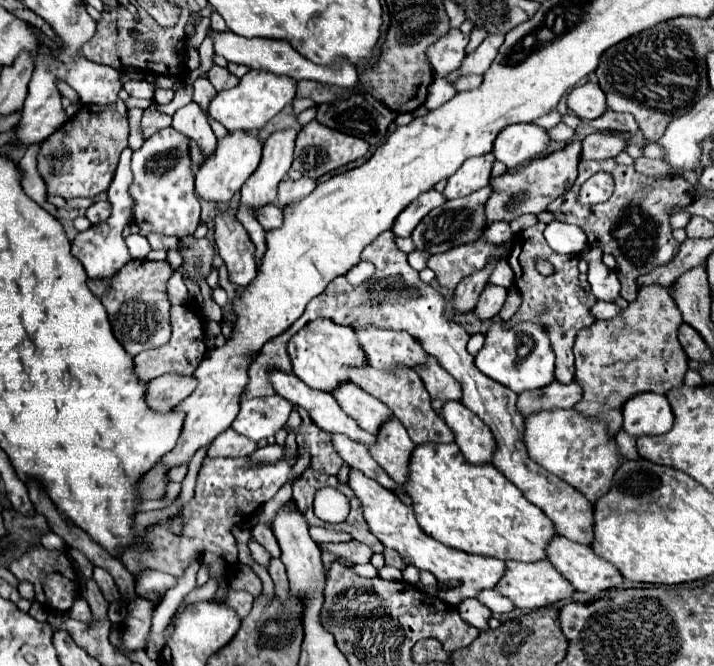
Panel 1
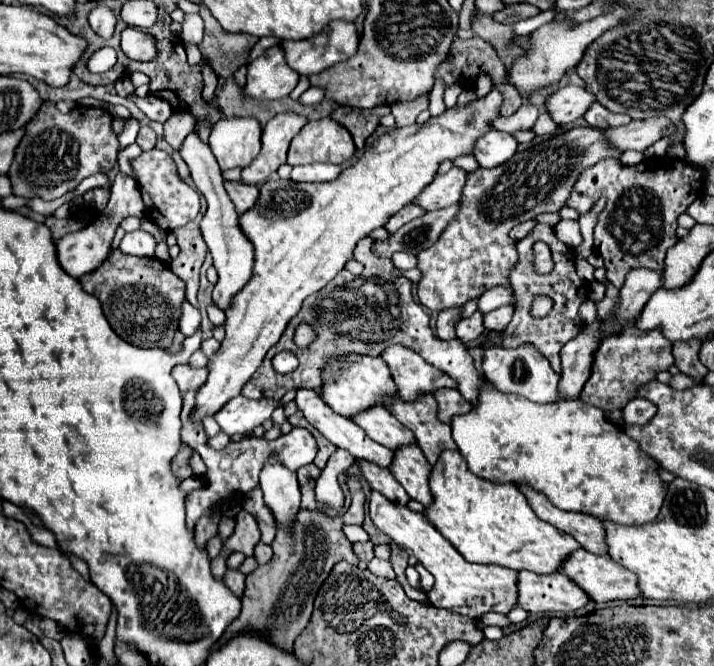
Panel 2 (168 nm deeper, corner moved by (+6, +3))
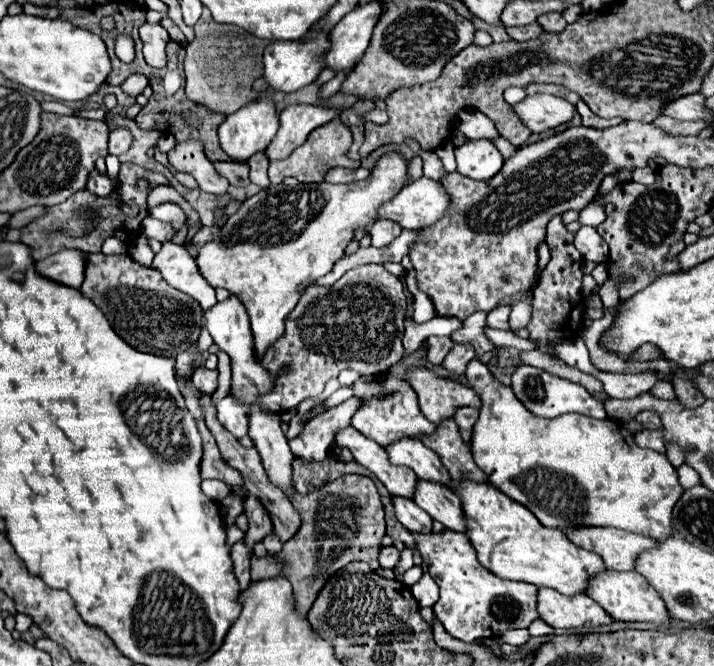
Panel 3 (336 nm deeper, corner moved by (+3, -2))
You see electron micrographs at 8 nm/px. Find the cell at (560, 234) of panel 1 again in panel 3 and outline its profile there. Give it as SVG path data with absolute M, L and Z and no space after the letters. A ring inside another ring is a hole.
M583 226L577 234L575 234L575 248L585 256L591 258L593 262L605 262L609 256L609 248L607 244L601 240L601 236L597 234L595 228L591 226Z

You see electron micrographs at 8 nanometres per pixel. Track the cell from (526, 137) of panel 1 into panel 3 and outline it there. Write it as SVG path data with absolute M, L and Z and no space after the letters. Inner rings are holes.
M491 140L465 142L455 148L457 172L473 180L491 180L503 166L503 156Z

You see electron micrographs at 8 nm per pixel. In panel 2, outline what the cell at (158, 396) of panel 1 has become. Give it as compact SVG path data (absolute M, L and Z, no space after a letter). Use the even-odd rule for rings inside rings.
M176 365L172 369L174 381L178 383L178 387L180 387L182 393L186 393L190 389L196 391L196 387L200 387L200 383L204 383L206 373L208 373L206 367L202 367L202 369L190 369L188 365Z

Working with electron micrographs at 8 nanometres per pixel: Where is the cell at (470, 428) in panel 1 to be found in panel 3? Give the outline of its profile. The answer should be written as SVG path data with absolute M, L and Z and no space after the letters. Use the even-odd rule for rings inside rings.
M477 358L467 366L465 376L469 386L483 400L471 440L475 464L487 474L495 488L529 508L543 526L561 532L581 526L613 526L655 540L667 540L673 534L673 508L685 490L665 454L639 448L633 434L611 418L591 420L589 416L567 414L555 420L539 420L539 416L531 416L531 412L519 404L511 388L497 382L489 368Z

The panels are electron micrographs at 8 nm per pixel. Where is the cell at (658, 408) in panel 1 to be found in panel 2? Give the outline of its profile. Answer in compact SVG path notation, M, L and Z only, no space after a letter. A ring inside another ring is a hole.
M636 397L622 409L622 417L628 425L646 425L654 419L656 411L658 409L652 401L648 401L644 397Z

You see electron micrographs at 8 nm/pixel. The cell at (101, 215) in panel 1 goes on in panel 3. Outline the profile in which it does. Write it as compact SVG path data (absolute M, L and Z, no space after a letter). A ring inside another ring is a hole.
M93 168L93 170L89 172L87 190L91 190L91 192L97 194L97 196L109 196L109 192L113 190L113 180L111 180L107 174L103 174L103 172L99 172L97 168Z

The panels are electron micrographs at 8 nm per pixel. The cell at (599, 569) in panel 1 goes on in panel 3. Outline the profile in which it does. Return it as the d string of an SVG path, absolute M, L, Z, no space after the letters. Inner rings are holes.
M603 572L591 580L591 588L587 588L587 596L599 602L605 612L619 622L653 622L671 626L671 616L665 608L663 598L655 592L655 588L639 574L639 572Z

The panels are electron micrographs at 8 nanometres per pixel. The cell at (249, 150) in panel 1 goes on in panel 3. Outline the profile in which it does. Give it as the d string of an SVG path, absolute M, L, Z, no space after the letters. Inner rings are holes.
M273 98L251 100L237 112L229 114L225 118L225 122L219 126L221 148L235 160L249 160L253 154L257 154L269 146L269 142L277 134L277 128L279 128L279 116L275 110L275 100Z

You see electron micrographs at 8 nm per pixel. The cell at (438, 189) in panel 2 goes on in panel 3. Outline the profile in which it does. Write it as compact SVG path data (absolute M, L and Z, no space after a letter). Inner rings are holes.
M423 176L407 184L395 198L383 202L377 210L377 220L393 220L403 230L419 230L439 220L447 204L443 186Z

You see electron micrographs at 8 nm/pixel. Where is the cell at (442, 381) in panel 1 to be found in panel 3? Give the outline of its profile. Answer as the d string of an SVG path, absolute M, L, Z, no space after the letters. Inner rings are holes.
M459 408L459 412L455 414L455 422L461 430L463 440L469 444L471 442L471 434L473 434L473 426L479 418L479 410L477 408Z

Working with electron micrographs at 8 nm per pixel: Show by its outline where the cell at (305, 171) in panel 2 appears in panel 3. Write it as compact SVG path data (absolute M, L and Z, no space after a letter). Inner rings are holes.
M333 168L333 170L325 176L325 182L331 182L331 184L351 184L351 182L365 180L369 174L371 174L371 170L367 170L367 168L357 168L357 170Z

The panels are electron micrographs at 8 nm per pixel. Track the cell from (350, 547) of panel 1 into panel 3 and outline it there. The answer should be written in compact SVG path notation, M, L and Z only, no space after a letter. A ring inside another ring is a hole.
M387 546L387 548L383 548L381 554L379 554L379 564L381 564L383 568L395 568L397 562L399 562L399 558L401 558L401 552L399 552L395 546Z

